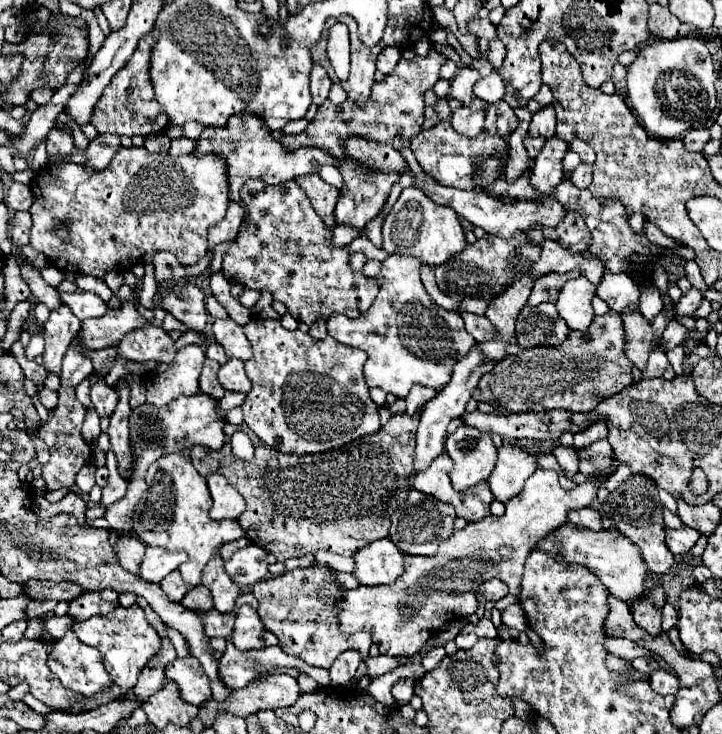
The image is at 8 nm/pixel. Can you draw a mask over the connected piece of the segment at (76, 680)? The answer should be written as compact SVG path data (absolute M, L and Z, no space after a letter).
M73 630L55 642L47 664L65 688L77 690L83 696L93 696L97 690L105 690L109 686L101 654L95 648L73 640Z

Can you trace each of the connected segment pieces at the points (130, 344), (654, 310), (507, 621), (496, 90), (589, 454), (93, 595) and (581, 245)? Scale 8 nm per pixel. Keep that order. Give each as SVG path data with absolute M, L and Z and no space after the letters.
M143 324L129 334L115 346L119 356L125 356L133 362L161 362L169 364L173 362L177 350L175 342L169 338L169 334L163 328L157 328L153 324Z
M647 283L641 288L639 310L643 316L652 322L654 317L660 313L664 304L659 289L652 283Z
M511 604L509 608L503 610L503 624L509 626L509 628L517 628L519 632L527 630L527 618L525 618L525 612L519 604Z
M491 72L489 76L481 78L475 86L473 86L473 92L477 98L489 102L489 104L495 104L503 98L505 94L505 82L501 80L501 76L497 72Z
M597 440L583 450L579 450L579 472L583 476L597 476L607 474L607 468L611 466L613 448L607 440Z
M89 590L73 598L73 602L69 602L69 616L81 622L97 614L109 614L109 610L117 606L119 606L119 600L113 590L97 590L97 592Z
M567 212L567 216L559 222L559 226L555 230L559 232L561 246L565 246L569 252L581 254L581 252L589 250L591 234L589 234L589 230L579 214Z

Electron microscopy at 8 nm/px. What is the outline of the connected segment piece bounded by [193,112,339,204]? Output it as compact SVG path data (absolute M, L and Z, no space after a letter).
M253 112L233 114L225 126L207 126L205 132L201 134L201 138L197 142L197 150L193 154L203 156L207 152L213 152L213 154L225 158L227 168L229 168L231 200L235 200L239 204L241 204L239 188L249 178L259 178L265 184L283 184L283 182L295 180L299 176L313 174L319 170L319 166L325 166L325 164L339 168L339 160L335 156L327 154L325 150L319 150L319 148L299 148L295 152L285 150L281 146L281 142L277 142L269 134L269 128L261 120L261 116L253 114Z

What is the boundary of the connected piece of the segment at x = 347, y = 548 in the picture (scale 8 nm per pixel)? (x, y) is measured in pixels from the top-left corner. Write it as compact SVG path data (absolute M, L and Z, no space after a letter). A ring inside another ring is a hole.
M419 410L413 414L413 416L409 416L409 414L395 414L377 434L373 434L373 436L365 436L365 438L359 438L359 440L353 440L353 442L349 442L349 444L345 444L345 446L341 446L341 448L335 448L335 450L329 450L329 452L323 452L323 454L283 454L283 452L279 452L279 450L275 450L275 448L269 448L269 446L265 446L251 430L249 430L249 426L243 422L243 424L239 424L239 426L231 426L231 424L225 424L225 444L223 444L223 448L221 450L205 450L205 448L193 448L191 450L191 462L193 462L193 466L197 468L197 472L201 474L201 476L209 476L211 472L219 472L219 474L223 474L225 478L227 478L227 482L229 484L233 484L237 490L239 490L239 494L245 498L245 502L247 502L247 508L245 508L245 512L237 518L237 522L239 522L239 526L245 530L245 536L253 542L253 544L257 544L257 546L261 546L265 552L269 552L269 554L273 554L279 562L285 562L287 558L297 558L297 556L301 556L301 554L305 554L305 552L317 552L317 550L329 550L329 552L335 552L335 554L341 554L341 556L353 556L361 546L365 546L365 544L369 544L369 542L375 542L375 540L381 540L381 538L387 538L387 534L389 534L389 510L393 510L395 506L399 506L403 500L405 500L405 494L409 492L409 474L411 474L411 470L413 470L413 450L415 450L415 432L417 432L417 422L419 422ZM237 430L241 430L241 432L247 432L249 434L249 438L251 438L251 442L253 442L253 446L255 446L255 456L251 458L251 460L241 460L241 458L237 458L233 452L231 452L231 434L233 432L237 432Z

